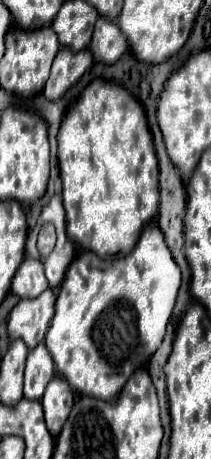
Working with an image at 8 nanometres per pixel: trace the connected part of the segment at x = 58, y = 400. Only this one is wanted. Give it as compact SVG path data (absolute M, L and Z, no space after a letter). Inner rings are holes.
M56 375L52 379L52 383L48 383L46 393L42 397L46 427L52 433L52 437L60 435L60 431L70 415L72 405L74 405L74 393L70 391L68 383L64 383L64 379L60 379L60 375Z

